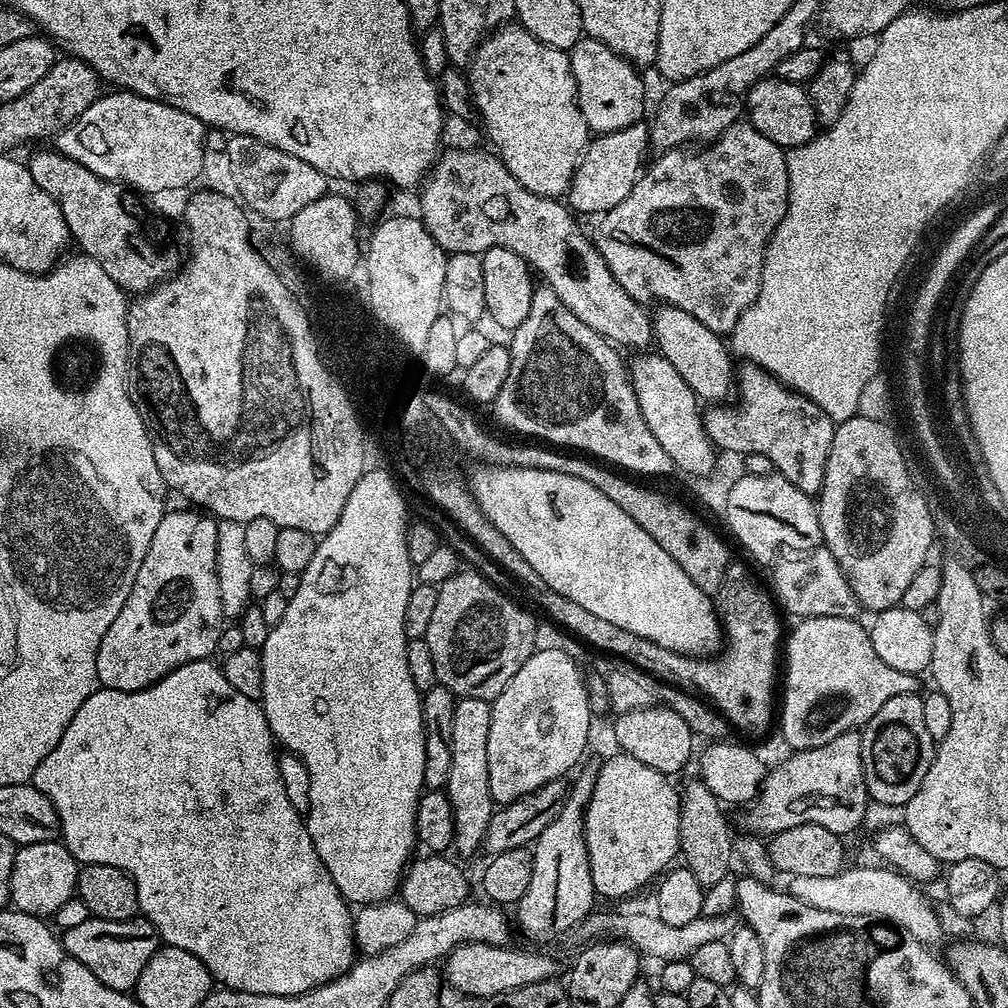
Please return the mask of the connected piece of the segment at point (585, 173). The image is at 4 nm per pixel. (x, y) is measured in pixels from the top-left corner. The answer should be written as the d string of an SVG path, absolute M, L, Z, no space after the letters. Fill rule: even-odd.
M647 123L631 124L621 132L605 132L597 135L589 143L576 166L576 173L568 183L566 200L573 213L609 212L614 210L614 206L618 206L618 202L622 202L622 198L626 198L626 194L630 194L630 190L634 190L646 164L644 155L650 152L648 130Z

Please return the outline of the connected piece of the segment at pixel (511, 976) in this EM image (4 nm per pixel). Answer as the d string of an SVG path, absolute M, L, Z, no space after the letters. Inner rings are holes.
M463 944L458 946L454 951L448 953L442 964L442 976L447 987L449 984L450 987L457 988L464 996L487 998L509 992L518 986L530 986L530 982L550 980L557 975L555 958L547 956L544 950L536 950L540 952L523 952L520 948L512 947L502 944Z

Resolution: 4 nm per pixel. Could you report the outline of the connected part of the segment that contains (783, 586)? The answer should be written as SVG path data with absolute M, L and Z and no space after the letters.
M821 546L810 552L792 554L789 557L789 560L777 559L774 564L776 569L772 572L772 580L776 583L774 592L785 613L786 611L793 612L796 618L806 616L851 616L856 618L861 615L862 609L856 601L854 590L848 585L844 572L828 548Z

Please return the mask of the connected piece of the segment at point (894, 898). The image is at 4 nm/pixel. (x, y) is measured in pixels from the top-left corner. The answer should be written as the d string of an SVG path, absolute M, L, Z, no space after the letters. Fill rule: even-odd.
M848 866L843 872L834 874L830 878L793 876L787 881L786 890L794 898L806 902L806 906L814 906L814 910L830 910L830 914L858 914L859 916L887 920L889 924L897 924L902 930L910 930L910 934L914 934L914 938L918 938L922 943L929 946L935 945L935 940L940 940L942 935L933 902L928 901L919 892L921 889L904 875L900 875L888 866L879 867L852 868L852 866Z

